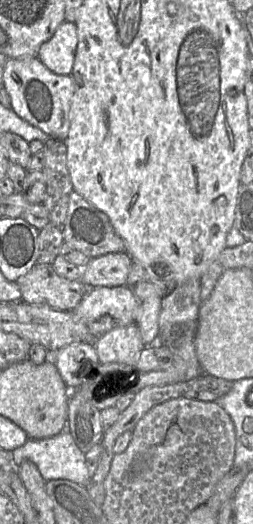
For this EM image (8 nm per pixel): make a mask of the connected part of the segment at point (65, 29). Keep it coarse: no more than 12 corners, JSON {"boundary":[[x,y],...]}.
{"boundary":[[64,21],[37,58],[53,73],[71,75],[76,24]]}

